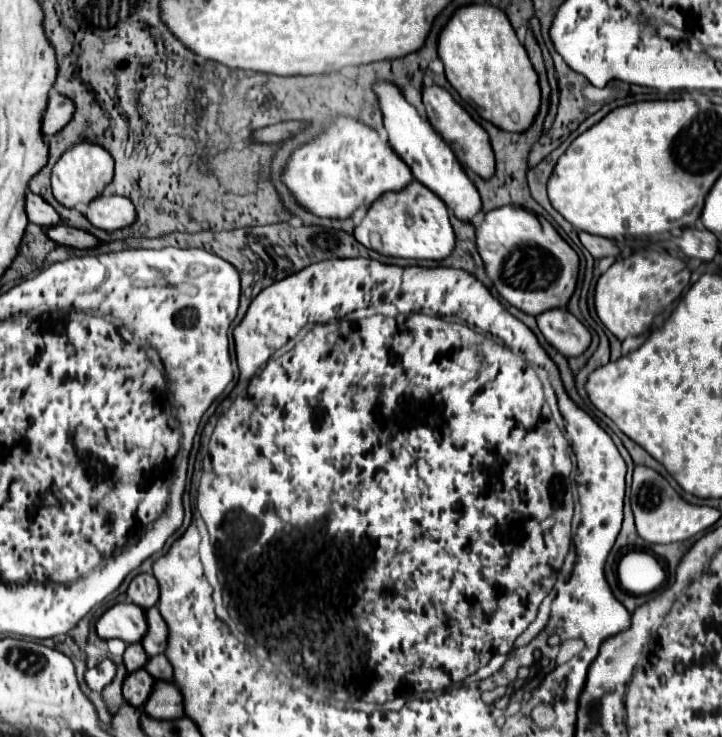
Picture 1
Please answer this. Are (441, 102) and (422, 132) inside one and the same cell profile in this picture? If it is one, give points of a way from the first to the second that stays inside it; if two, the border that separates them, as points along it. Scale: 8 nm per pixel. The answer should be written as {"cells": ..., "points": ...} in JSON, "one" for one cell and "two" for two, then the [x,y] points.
{"cells":"two","points":[[428,120],[435,129],[435,132],[438,132],[451,147],[463,170],[472,176]]}

